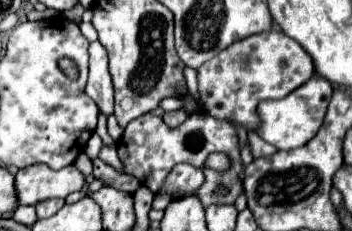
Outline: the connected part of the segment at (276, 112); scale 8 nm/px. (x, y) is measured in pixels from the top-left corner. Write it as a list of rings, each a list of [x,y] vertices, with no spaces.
[[[310,78],[304,86],[296,88],[290,96],[282,98],[282,100],[266,100],[258,106],[258,114],[262,118],[262,126],[260,126],[258,134],[266,142],[274,144],[278,150],[302,148],[320,130],[320,126],[324,122],[324,114],[330,104],[330,98],[332,98],[332,86],[328,86],[328,82],[324,82],[322,78]]]

